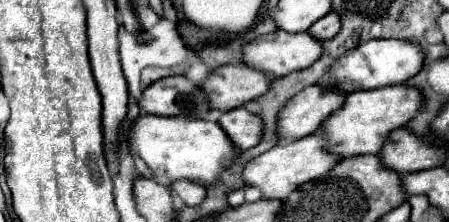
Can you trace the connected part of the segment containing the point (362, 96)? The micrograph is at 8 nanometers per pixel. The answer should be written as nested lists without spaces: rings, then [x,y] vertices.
[[[404,83],[370,91],[354,91],[346,97],[342,109],[332,113],[332,117],[328,117],[328,121],[322,125],[322,131],[328,135],[326,149],[342,157],[380,153],[390,133],[408,125],[410,119],[416,113],[420,113],[422,103],[424,103],[422,91]]]

